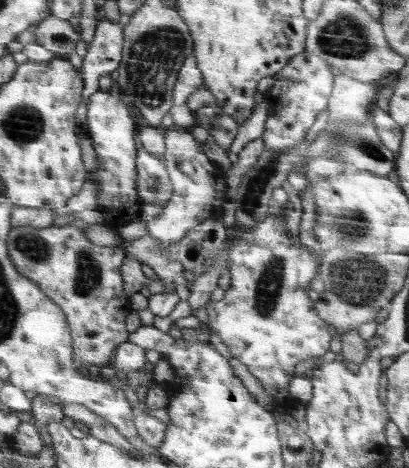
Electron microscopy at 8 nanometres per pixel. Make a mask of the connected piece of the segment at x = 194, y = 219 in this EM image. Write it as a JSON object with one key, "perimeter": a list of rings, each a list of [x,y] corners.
{"perimeter":[[[173,126],[166,129],[167,151],[164,159],[174,183],[174,197],[165,207],[164,213],[148,222],[149,234],[158,238],[164,246],[172,248],[186,234],[194,230],[206,220],[221,215],[228,198],[228,182],[226,170],[221,169],[213,160],[208,158],[202,144],[194,138],[191,130]]]}

